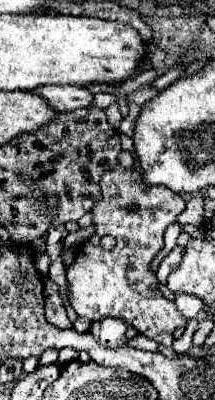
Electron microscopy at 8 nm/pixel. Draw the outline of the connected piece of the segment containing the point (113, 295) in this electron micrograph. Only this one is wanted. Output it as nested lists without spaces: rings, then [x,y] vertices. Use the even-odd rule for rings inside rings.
[[[120,165],[106,171],[100,179],[100,199],[92,207],[94,235],[82,243],[72,267],[68,269],[70,305],[80,317],[100,321],[104,317],[116,317],[138,329],[140,335],[170,347],[174,329],[186,325],[180,317],[174,301],[164,299],[158,291],[156,273],[150,271],[150,261],[164,247],[164,231],[184,211],[186,201],[168,193],[166,187],[148,187],[140,181],[140,175]],[[136,207],[136,211],[132,211]],[[112,235],[118,243],[112,251],[104,251],[100,239]]]

